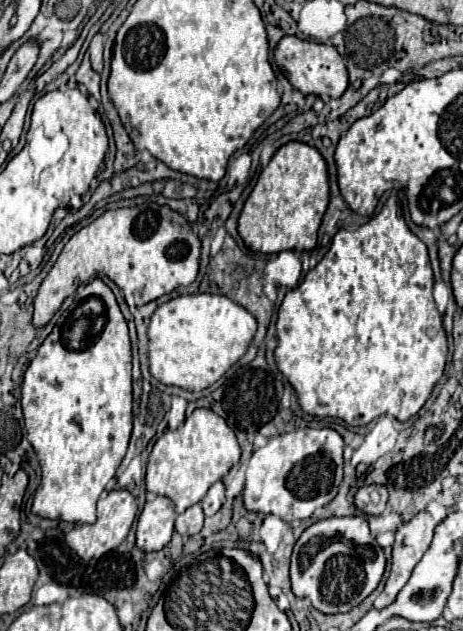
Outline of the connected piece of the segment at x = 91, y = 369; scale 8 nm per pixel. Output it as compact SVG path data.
M92 280L84 288L78 290L72 306L62 312L62 316L58 318L54 330L50 332L50 336L38 348L38 354L34 356L34 360L30 362L28 370L24 373L22 410L24 410L27 438L30 440L30 444L34 446L34 452L36 452L40 468L42 468L42 482L40 482L36 494L34 494L32 510L42 518L52 518L52 520L88 522L88 524L96 522L96 500L100 498L100 494L102 494L104 486L108 484L108 480L114 478L116 468L120 466L120 462L122 462L122 458L126 454L130 432L132 432L132 352L130 352L130 336L128 336L126 320L124 320L118 304L116 304L116 298L114 298L112 290L102 280Z

